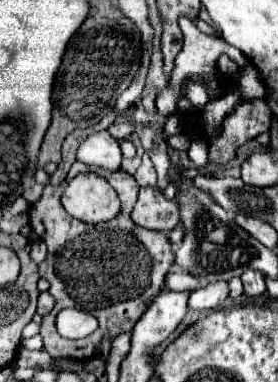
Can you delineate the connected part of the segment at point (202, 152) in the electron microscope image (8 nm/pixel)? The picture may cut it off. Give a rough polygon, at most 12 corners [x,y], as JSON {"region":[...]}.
{"region":[[203,138],[191,142],[189,158],[197,168],[207,166]]}

